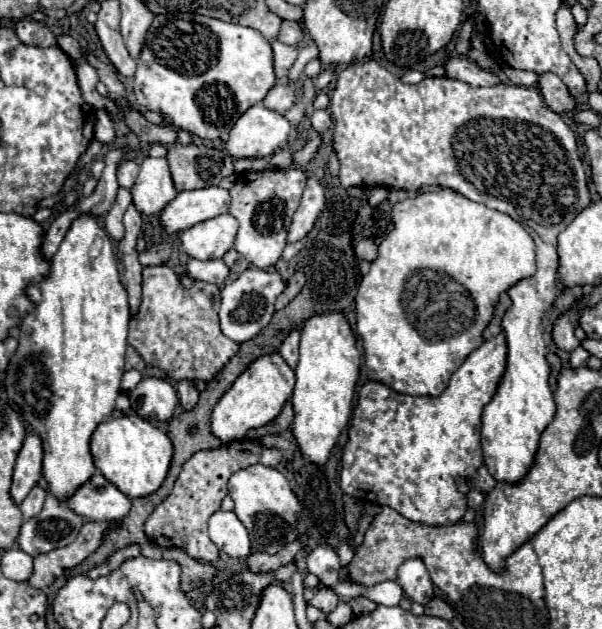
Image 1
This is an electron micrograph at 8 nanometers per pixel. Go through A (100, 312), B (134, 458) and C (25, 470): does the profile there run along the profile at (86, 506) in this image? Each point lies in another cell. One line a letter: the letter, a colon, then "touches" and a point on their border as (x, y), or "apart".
A: touches (79, 486)
B: touches (113, 484)
C: apart

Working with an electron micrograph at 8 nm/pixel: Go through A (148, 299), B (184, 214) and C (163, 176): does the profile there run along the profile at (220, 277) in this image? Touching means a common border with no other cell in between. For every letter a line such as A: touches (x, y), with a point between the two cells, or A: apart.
A: touches (207, 282)
B: apart
C: apart

